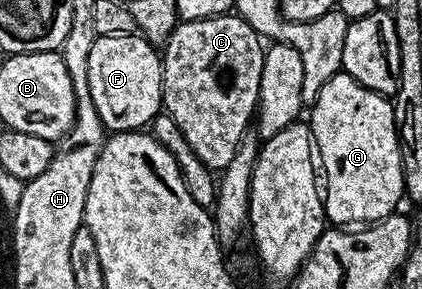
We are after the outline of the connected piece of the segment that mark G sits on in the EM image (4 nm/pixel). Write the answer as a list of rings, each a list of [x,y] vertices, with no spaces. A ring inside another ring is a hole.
[[[340,71],[324,82],[309,112],[310,135],[324,173],[325,219],[334,226],[362,226],[391,215],[404,196],[393,103]]]

